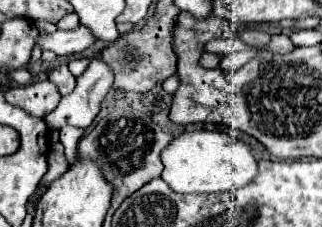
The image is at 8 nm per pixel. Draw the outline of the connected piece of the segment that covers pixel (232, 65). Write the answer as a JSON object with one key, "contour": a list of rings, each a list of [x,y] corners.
{"contour":[[[239,51],[239,53],[233,53],[233,55],[227,55],[221,59],[221,69],[227,71],[227,73],[235,73],[239,71],[247,61],[251,61],[255,57],[253,51]]]}

